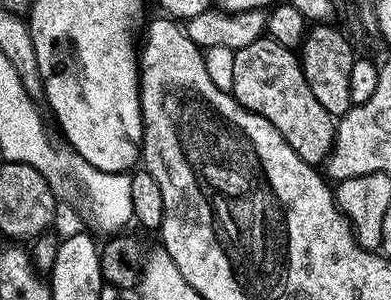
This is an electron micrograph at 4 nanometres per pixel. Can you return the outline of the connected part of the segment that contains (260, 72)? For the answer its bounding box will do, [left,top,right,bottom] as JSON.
[233,39,337,166]

